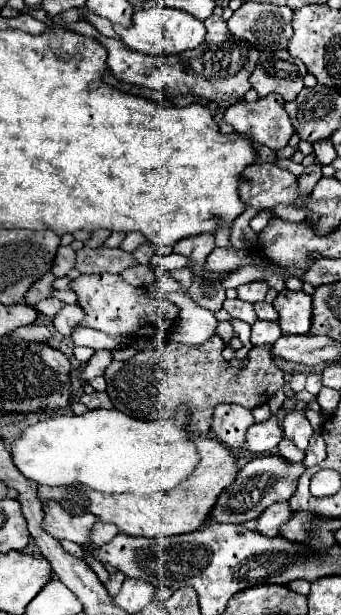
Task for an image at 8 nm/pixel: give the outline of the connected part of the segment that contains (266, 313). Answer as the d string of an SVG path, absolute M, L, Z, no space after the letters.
M256 302L254 310L256 310L256 314L258 314L260 320L274 320L274 322L278 320L278 312L268 302Z

